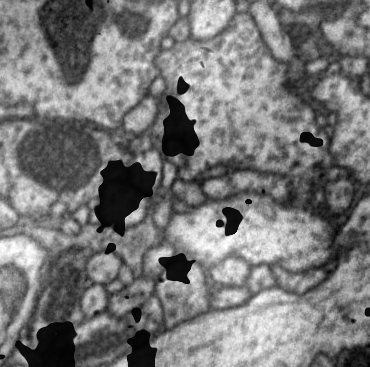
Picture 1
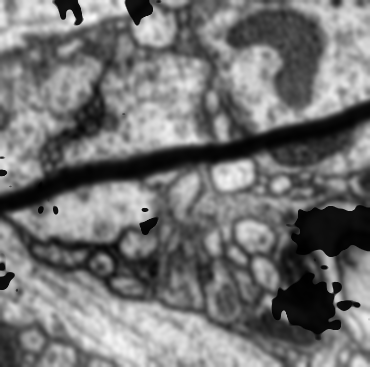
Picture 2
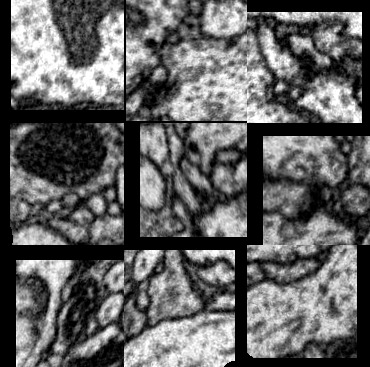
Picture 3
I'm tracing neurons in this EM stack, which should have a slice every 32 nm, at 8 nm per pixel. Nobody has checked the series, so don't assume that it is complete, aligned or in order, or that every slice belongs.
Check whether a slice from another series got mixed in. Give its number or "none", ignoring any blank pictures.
none

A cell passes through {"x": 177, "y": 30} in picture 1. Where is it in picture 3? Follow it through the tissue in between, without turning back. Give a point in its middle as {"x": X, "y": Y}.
{"x": 188, "y": 31}

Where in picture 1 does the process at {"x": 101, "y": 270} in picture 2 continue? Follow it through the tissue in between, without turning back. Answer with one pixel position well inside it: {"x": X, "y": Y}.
{"x": 260, "y": 278}

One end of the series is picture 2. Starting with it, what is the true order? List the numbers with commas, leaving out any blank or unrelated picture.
2, 3, 1

